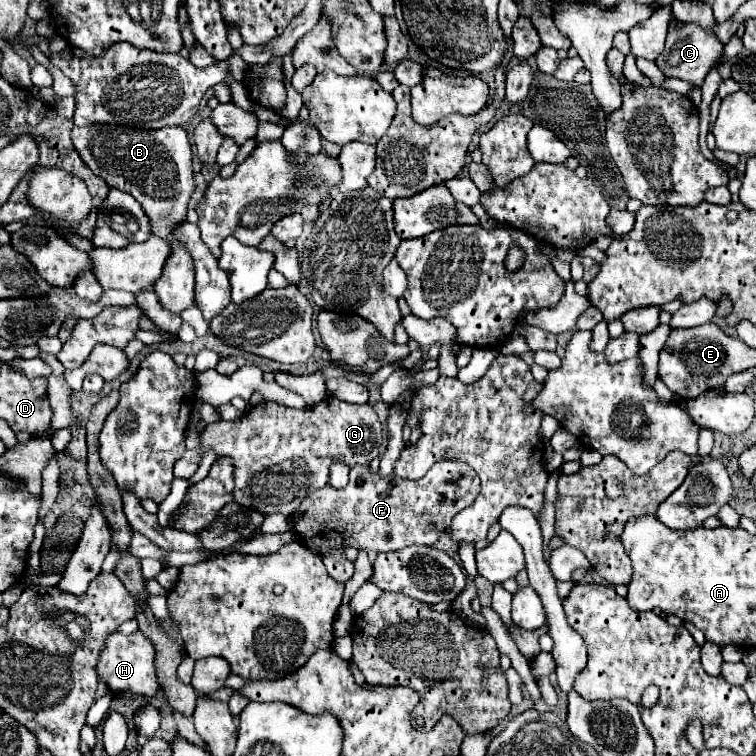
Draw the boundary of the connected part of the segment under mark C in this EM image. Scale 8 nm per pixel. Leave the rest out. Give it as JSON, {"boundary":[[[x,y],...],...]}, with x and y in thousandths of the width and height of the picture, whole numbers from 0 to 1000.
{"boundary":[[[903,30],[901,38],[885,38],[885,46],[882,49],[885,52],[880,57],[880,65],[869,75],[869,81],[866,81],[869,89],[877,94],[880,102],[903,104],[903,107],[911,107],[911,110],[927,115],[935,94],[943,86],[951,86],[951,78],[956,73],[956,60],[943,46],[933,44],[922,33],[911,33],[911,30]]]}

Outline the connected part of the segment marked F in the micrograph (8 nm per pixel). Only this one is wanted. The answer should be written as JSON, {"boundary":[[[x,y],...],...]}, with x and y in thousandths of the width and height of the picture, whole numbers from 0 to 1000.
{"boundary":[[[581,610],[552,636],[525,631],[522,626],[504,631],[488,615],[467,615],[459,644],[440,647],[430,642],[403,657],[398,671],[385,681],[385,702],[396,708],[409,729],[425,737],[456,724],[483,726],[491,734],[541,721],[570,724],[594,700],[599,684],[626,668],[636,647],[634,639],[631,626],[610,610]]]}

